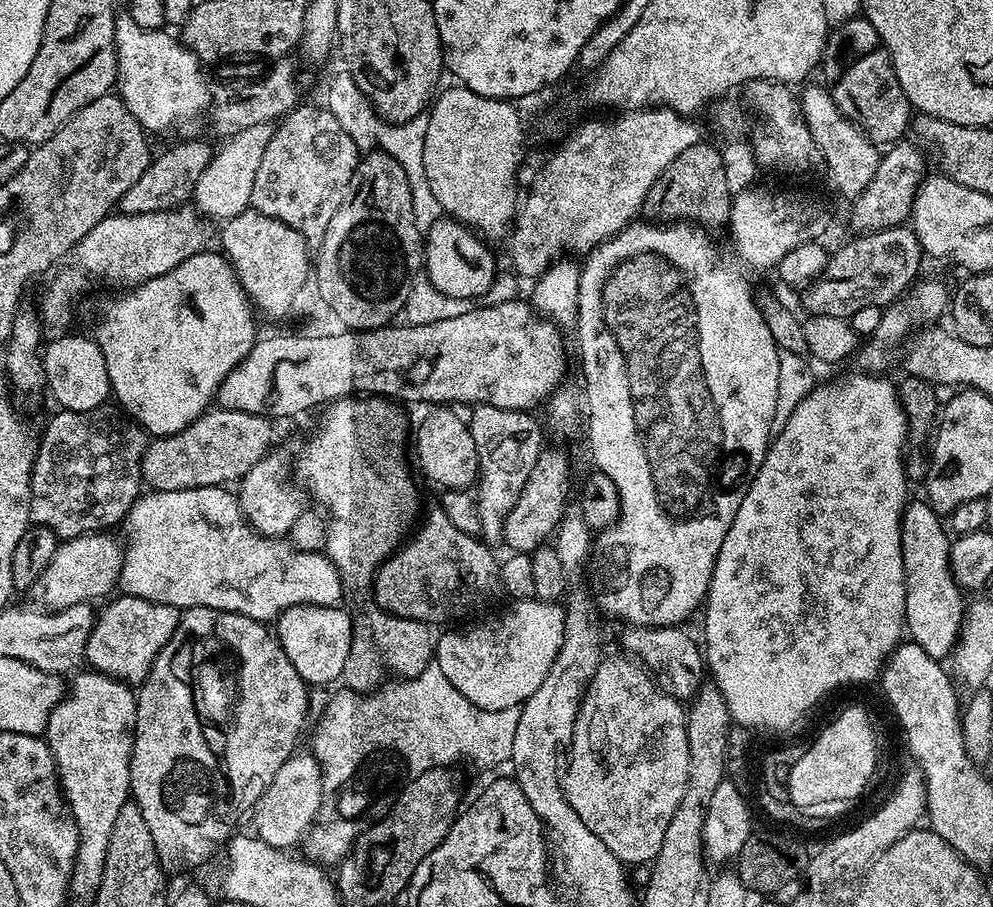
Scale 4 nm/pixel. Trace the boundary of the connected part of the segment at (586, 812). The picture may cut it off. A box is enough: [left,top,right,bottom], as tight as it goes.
[562,655,690,866]

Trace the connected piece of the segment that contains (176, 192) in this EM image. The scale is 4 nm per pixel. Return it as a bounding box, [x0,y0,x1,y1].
[118,140,214,216]

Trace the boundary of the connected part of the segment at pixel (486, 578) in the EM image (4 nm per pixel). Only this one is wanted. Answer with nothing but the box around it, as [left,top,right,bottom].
[374,506,500,626]

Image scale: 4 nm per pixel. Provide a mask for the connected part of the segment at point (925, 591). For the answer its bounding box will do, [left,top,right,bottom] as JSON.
[900,499,966,661]

